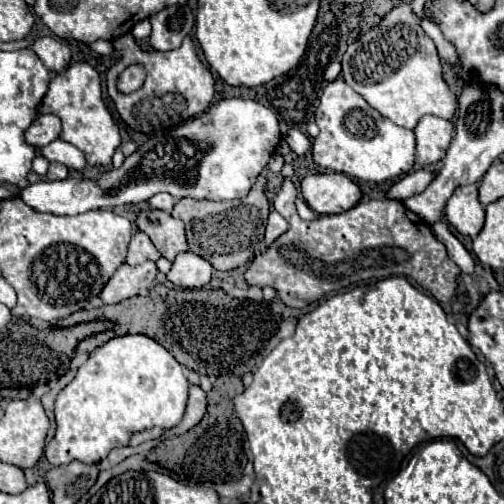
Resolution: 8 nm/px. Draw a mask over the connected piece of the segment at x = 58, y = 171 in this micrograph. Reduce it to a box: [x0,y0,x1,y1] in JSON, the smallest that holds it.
[47,163,67,181]

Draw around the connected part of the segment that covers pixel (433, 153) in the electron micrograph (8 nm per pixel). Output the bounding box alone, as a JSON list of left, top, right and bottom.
[415,115,455,165]

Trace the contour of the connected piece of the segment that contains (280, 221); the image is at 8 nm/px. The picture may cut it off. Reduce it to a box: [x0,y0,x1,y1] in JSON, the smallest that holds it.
[265,209,289,245]

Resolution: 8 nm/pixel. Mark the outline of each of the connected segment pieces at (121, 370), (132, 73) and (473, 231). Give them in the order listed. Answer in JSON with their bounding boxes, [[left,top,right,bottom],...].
[[45,335,189,465],[117,63,145,93],[445,185,485,237]]

